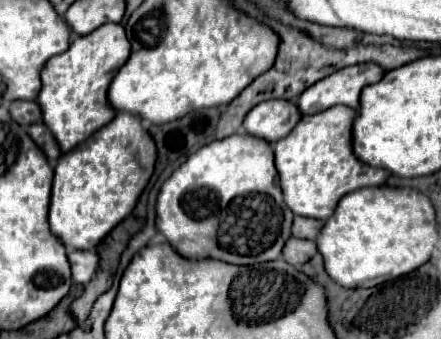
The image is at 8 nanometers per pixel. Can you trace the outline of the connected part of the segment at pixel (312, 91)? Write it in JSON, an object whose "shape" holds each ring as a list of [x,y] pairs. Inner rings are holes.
{"shape":[[[363,62],[355,66],[345,66],[331,76],[309,86],[297,100],[297,106],[303,114],[317,114],[331,106],[345,104],[359,108],[361,90],[369,84],[375,84],[383,78],[385,70],[373,62]]]}

